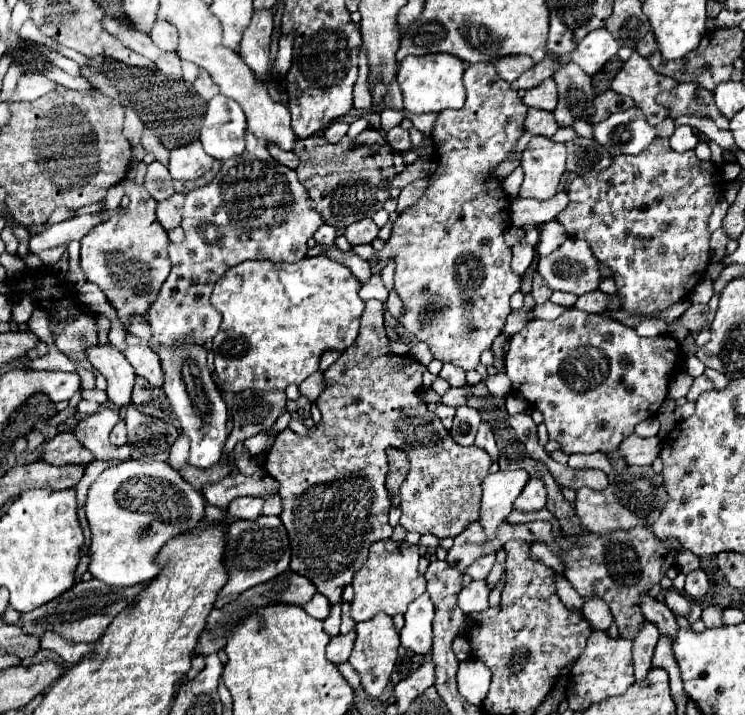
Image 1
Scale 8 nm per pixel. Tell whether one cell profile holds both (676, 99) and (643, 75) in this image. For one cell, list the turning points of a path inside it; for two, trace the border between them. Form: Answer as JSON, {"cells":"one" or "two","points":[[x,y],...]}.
{"cells":"two","points":[[669,117],[670,112],[666,107],[662,107],[662,104],[657,102],[657,96],[661,92],[675,89],[678,83]]}

